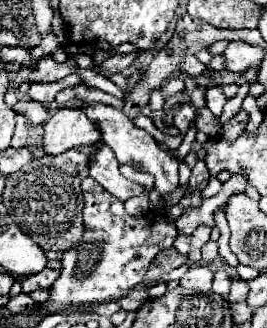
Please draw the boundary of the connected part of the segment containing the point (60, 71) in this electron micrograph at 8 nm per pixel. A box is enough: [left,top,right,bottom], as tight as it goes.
[31,57,75,83]

